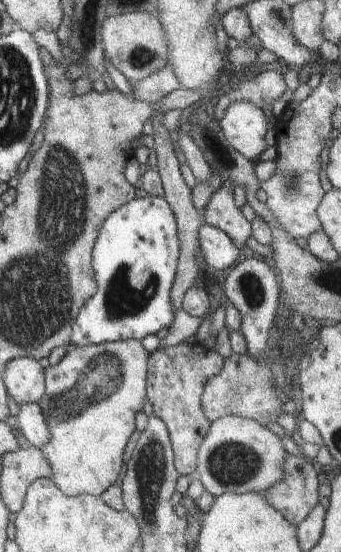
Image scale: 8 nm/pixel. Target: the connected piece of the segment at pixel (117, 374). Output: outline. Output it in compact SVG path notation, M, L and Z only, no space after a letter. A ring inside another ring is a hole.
M128 339L104 342L86 347L71 347L62 360L44 370L45 392L37 403L50 429L52 439L42 447L42 453L52 467L54 485L71 497L89 495L100 498L122 473L124 449L135 430L136 413L142 411L147 399L146 381L149 353L140 340Z

